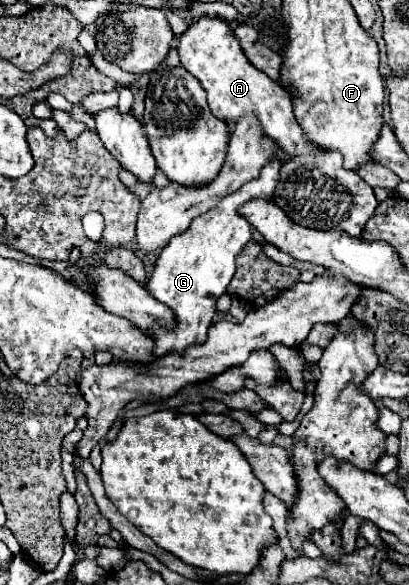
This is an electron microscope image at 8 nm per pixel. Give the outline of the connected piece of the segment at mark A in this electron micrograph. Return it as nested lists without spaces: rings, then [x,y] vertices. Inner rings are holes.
[[[202,16],[192,22],[188,30],[178,38],[178,54],[182,66],[200,80],[202,88],[208,92],[208,104],[216,118],[226,122],[236,122],[244,114],[254,114],[264,132],[276,140],[276,144],[290,156],[298,154],[320,154],[322,150],[310,144],[294,118],[294,108],[290,94],[274,80],[266,78],[258,68],[254,68],[242,54],[242,46],[234,36],[228,20],[220,16]]]

